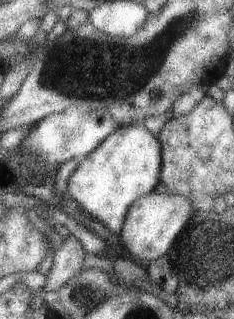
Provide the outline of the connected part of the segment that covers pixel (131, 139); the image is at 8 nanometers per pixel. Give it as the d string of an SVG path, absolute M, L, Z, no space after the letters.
M145 126L119 127L97 149L80 159L67 184L67 197L97 218L111 232L120 234L130 207L161 181L162 141Z

